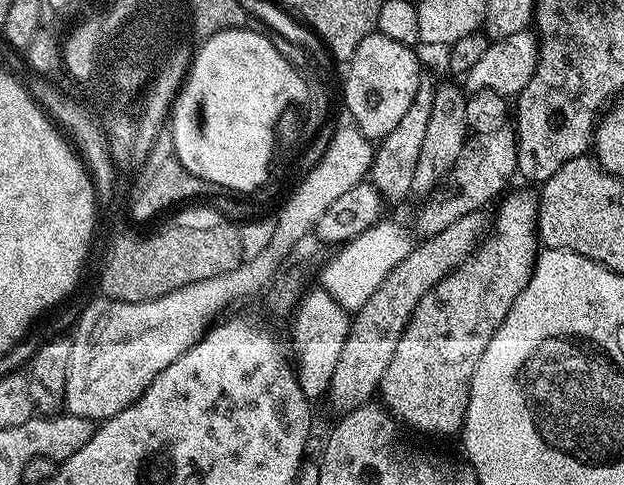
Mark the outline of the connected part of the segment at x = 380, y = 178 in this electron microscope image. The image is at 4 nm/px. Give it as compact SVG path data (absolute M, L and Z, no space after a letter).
M420 80L417 95L413 95L413 103L409 103L409 111L405 111L405 116L397 122L397 127L393 127L393 131L389 131L389 135L385 135L374 146L375 158L371 161L369 181L388 206L399 205L407 196L412 196L413 175L416 174L417 159L420 158L421 146L424 145L425 130L432 118L436 88L436 82Z

